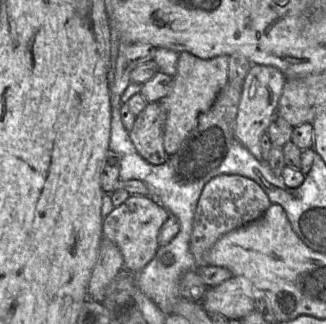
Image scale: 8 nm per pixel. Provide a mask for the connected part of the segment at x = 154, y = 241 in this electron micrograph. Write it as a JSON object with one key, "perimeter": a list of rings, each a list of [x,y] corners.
{"perimeter":[[[131,195],[124,203],[116,206],[103,219],[103,236],[121,251],[125,269],[138,273],[153,259],[160,244],[158,234],[170,212],[148,196]]]}

